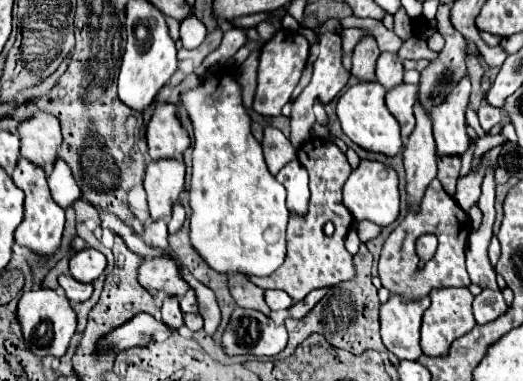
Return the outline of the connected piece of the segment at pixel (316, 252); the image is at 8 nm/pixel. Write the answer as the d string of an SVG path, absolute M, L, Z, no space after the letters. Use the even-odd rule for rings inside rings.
M311 138L299 148L299 162L309 170L309 188L311 188L311 200L305 214L289 214L289 226L287 226L287 256L285 262L265 278L259 276L247 276L253 284L259 288L277 288L293 296L293 300L303 300L311 290L335 286L337 282L355 278L355 264L353 254L345 250L345 238L351 230L353 216L345 208L341 200L341 186L345 184L345 178L351 174L351 166L347 162L347 156L325 138ZM327 222L335 224L335 234L327 236L323 232L323 226Z

